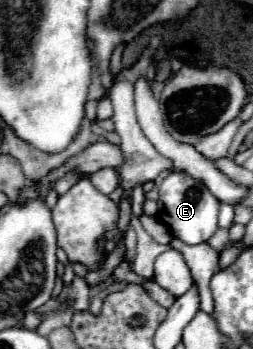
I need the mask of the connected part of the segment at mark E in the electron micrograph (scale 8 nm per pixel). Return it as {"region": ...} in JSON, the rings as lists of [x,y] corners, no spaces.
{"region":[[[170,172],[158,192],[158,220],[170,228],[172,236],[186,244],[202,244],[218,230],[220,202],[200,180],[194,180],[184,172]]]}

